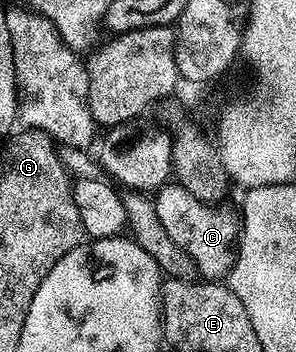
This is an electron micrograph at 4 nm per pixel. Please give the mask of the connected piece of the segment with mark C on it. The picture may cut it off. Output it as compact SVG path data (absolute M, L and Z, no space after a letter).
M170 182L156 193L153 200L155 213L159 216L164 230L167 230L171 242L185 250L195 262L200 275L206 281L217 282L228 277L237 259L239 243L239 220L229 212L217 212L216 207L209 207L196 200L177 182Z

